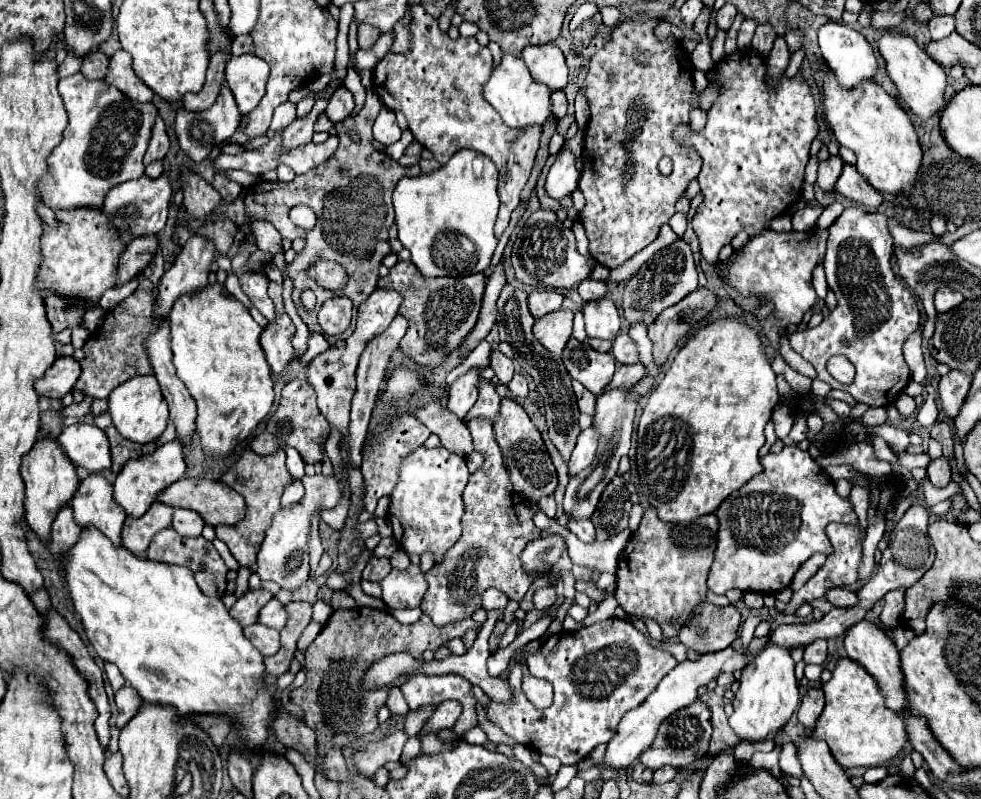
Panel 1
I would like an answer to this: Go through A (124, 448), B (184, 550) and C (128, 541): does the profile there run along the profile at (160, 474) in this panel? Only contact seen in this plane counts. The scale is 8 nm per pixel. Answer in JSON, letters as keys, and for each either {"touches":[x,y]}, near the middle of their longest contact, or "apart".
{"A":{"touches":[136,458]},"B":"apart","C":{"touches":[143,513]}}

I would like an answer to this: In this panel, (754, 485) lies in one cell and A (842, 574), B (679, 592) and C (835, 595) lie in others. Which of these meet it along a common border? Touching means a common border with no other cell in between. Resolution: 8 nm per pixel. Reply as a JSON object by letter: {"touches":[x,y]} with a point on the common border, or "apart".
{"A":{"touches":[827,535]},"B":{"touches":[714,550]},"C":"apart"}

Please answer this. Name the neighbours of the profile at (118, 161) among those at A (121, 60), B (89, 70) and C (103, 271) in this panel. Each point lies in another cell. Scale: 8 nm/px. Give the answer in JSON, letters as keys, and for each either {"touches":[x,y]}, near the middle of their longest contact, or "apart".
{"A":{"touches":[126,94]},"B":{"touches":[90,78]},"C":{"touches":[77,209]}}

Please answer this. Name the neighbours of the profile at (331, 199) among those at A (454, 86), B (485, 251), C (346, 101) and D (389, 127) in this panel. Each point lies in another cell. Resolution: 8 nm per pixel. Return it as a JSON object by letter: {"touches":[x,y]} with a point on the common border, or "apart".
{"A":{"touches":[377,95]},"B":{"touches":[393,191]},"C":{"touches":[343,119]},"D":{"touches":[374,122]}}

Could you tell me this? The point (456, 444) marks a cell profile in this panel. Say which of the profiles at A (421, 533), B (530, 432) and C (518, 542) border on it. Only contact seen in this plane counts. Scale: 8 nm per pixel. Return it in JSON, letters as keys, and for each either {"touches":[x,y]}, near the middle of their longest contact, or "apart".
{"A":{"touches":[452,451]},"B":"apart","C":{"touches":[471,435]}}

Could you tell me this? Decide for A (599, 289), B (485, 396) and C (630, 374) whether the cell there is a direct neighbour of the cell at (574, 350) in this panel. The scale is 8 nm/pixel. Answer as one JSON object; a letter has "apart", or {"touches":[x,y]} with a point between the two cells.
{"A":"apart","B":"apart","C":{"touches":[611,379]}}

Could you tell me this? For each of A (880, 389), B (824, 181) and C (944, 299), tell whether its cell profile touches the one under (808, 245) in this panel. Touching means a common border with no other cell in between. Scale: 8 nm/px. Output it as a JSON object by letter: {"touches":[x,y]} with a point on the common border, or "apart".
{"A":{"touches":[826,246]},"B":"apart","C":"apart"}

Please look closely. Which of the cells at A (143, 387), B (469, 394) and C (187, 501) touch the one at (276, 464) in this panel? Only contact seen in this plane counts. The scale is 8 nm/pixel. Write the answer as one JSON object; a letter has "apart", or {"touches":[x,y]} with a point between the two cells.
{"A":"apart","B":"apart","C":{"touches":[243,500]}}

